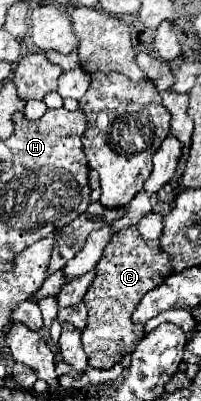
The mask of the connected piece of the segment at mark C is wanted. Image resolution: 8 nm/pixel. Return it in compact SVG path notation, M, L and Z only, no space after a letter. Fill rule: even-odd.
M135 227L121 229L111 237L111 243L103 251L103 259L96 265L96 277L83 297L87 327L81 331L81 341L91 367L113 367L143 337L143 325L133 325L131 313L141 297L157 287L169 271L171 261L159 251L159 241L143 241Z

